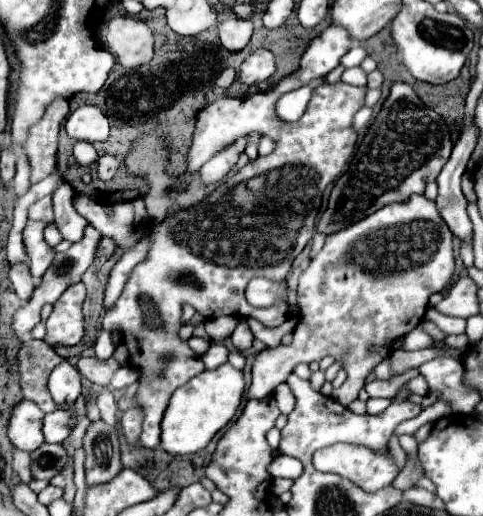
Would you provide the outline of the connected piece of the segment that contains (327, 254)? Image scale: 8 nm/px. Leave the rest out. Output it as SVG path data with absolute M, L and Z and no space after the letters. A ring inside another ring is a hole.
M413 194L403 204L387 204L375 214L359 220L355 226L341 230L339 234L327 236L323 250L311 260L309 268L299 278L297 302L299 302L299 324L293 332L293 342L285 348L265 348L257 354L253 364L253 382L249 386L249 398L267 398L273 390L287 380L291 370L305 362L321 360L333 356L343 360L347 380L341 390L335 390L331 398L339 404L349 406L357 400L359 390L365 386L367 374L387 358L387 352L381 350L387 342L401 338L401 334L411 332L423 318L427 310L429 296L441 292L455 272L455 254L453 254L453 234L443 222L437 206L423 194ZM371 346L377 346L377 352L369 352Z

